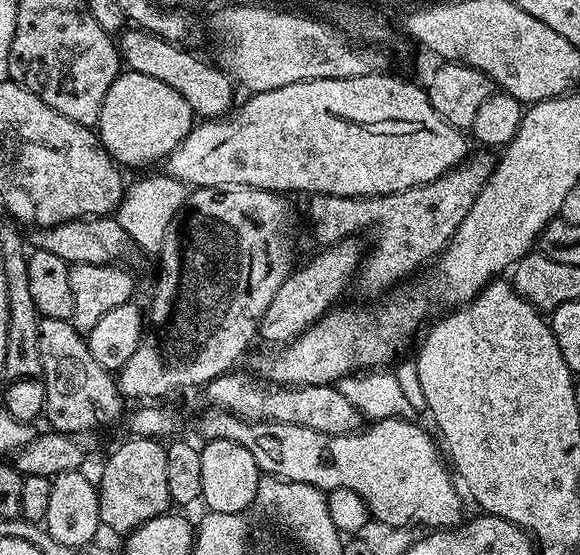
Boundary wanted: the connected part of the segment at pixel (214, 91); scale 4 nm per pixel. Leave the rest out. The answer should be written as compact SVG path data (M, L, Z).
M139 29L125 30L119 36L118 47L122 52L122 59L127 70L146 73L150 77L158 77L158 81L166 81L170 89L182 93L182 97L197 116L209 120L229 114L233 106L231 103L234 83L219 66L211 67L206 60L183 51L183 46L169 43L168 40L160 39L149 31Z

